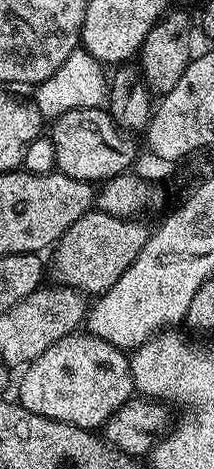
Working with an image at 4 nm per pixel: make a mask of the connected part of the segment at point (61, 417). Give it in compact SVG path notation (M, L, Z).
M75 333L48 345L23 371L17 402L40 417L77 427L101 428L135 394L127 352L89 333Z

